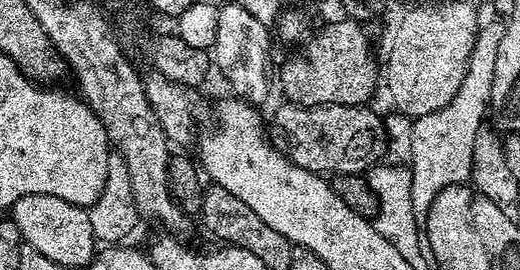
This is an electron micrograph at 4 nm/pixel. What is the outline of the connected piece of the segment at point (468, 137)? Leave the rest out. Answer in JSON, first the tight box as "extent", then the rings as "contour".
{"extent":[410,31,499,223],"contour":[[[480,31],[471,53],[465,81],[456,97],[438,112],[413,120],[410,153],[412,205],[420,223],[427,220],[432,201],[442,188],[465,184],[471,178],[474,141],[491,104],[499,48],[499,38],[486,39],[486,33]]]}

